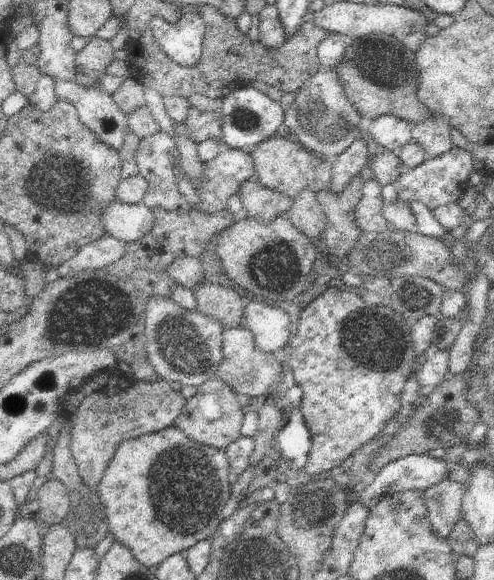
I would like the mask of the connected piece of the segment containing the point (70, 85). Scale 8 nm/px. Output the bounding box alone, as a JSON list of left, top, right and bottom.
[54,80,128,153]

